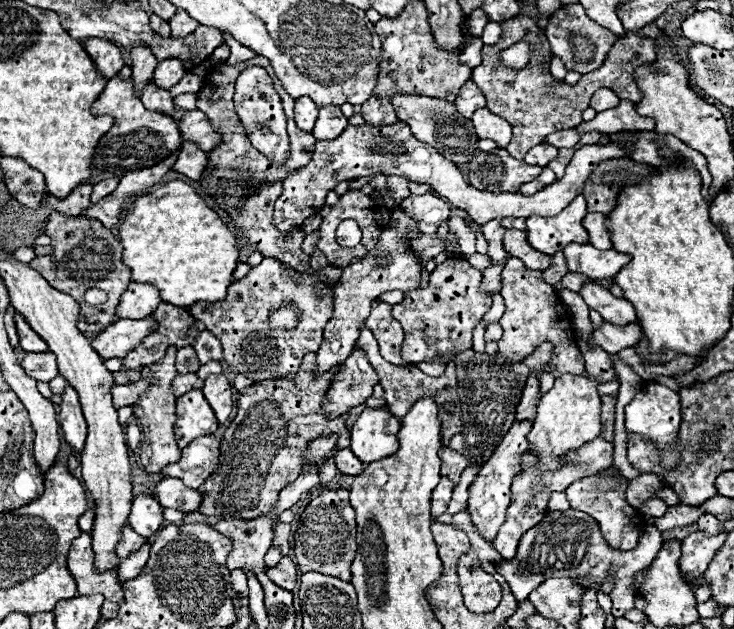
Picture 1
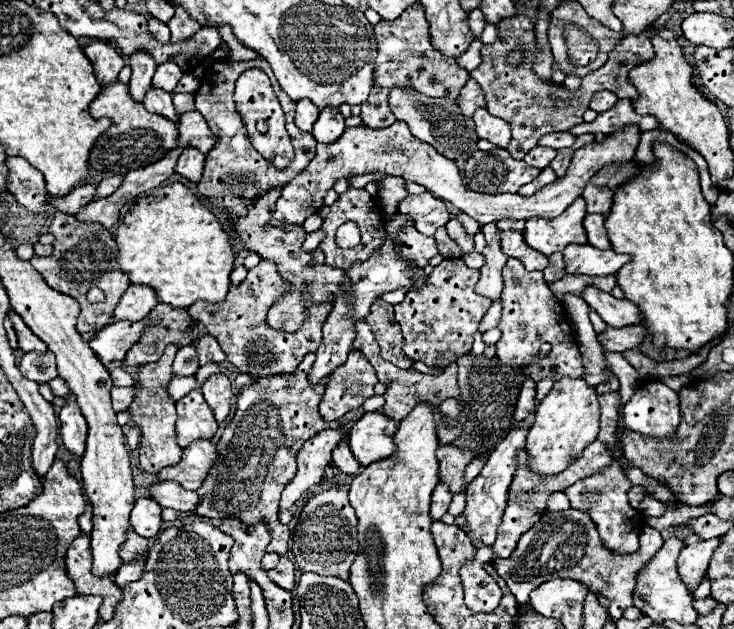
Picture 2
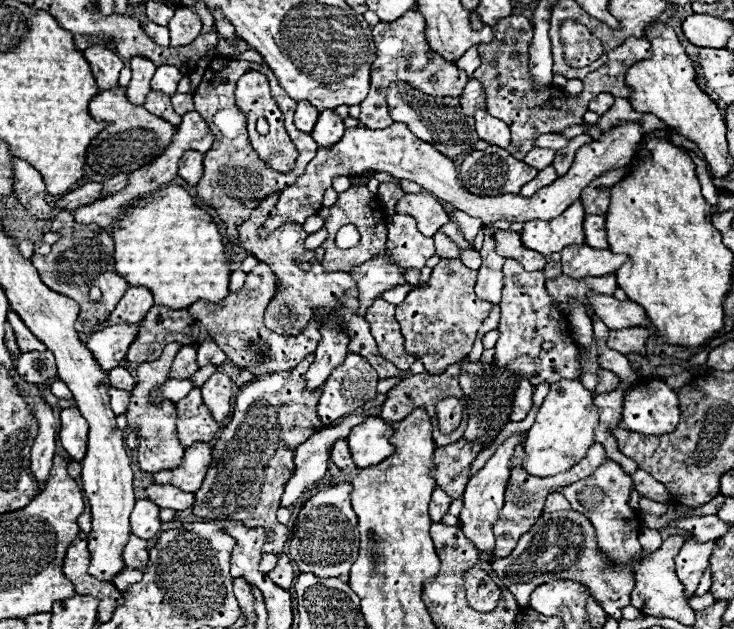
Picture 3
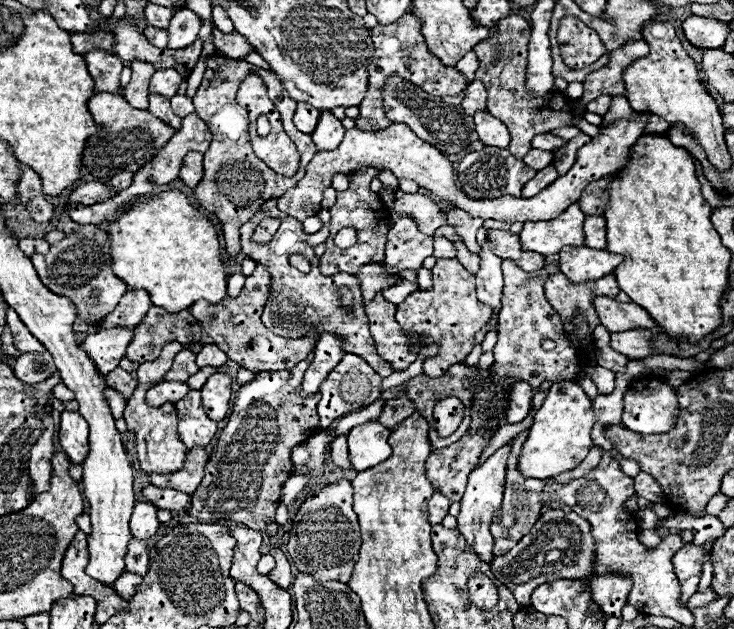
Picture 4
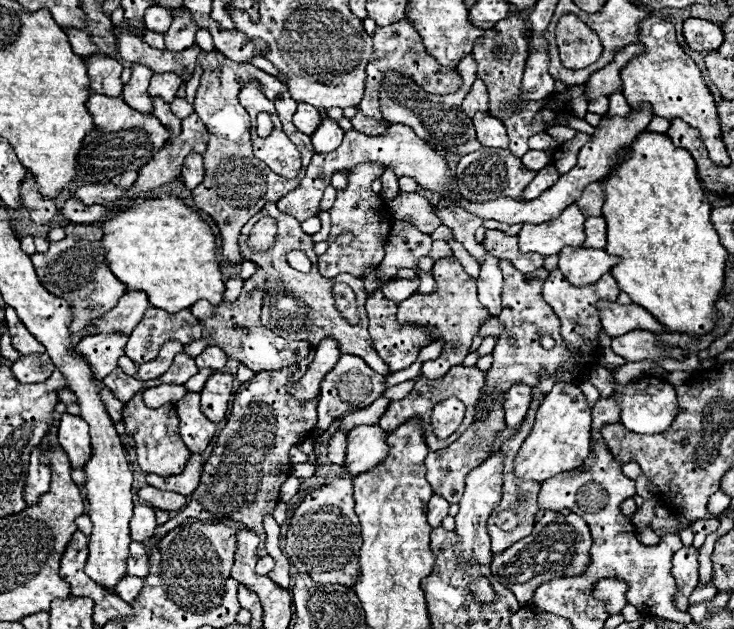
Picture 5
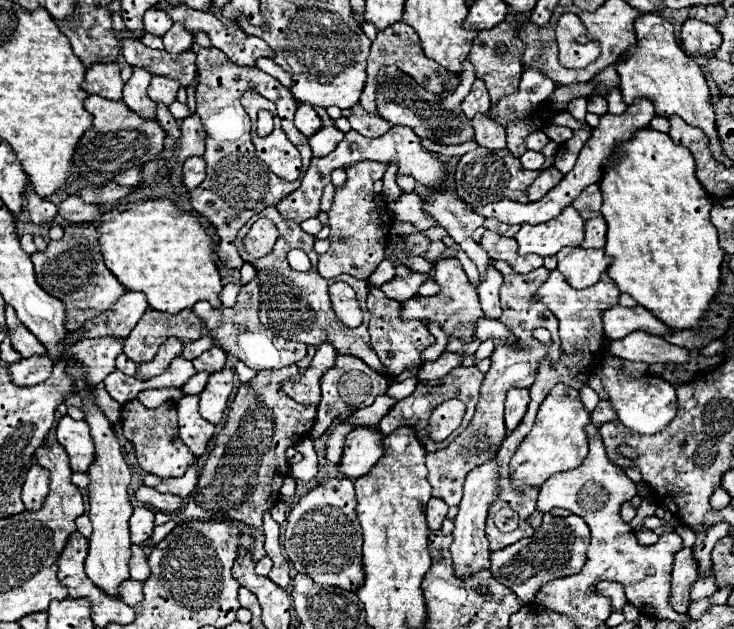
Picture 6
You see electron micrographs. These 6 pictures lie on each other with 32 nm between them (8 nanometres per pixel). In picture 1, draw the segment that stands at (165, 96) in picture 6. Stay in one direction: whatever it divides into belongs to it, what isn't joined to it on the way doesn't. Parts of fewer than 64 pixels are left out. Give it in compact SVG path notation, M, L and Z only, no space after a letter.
M164 60L156 66L156 72L154 72L154 84L158 88L164 88L164 90L170 90L172 86L176 86L180 82L180 78L186 74L184 66L180 64L180 60Z

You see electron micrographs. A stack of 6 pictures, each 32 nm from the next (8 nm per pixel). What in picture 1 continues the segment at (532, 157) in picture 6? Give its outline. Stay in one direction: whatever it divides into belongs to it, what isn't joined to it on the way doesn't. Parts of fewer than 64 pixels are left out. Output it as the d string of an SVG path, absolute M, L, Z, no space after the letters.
M538 144L536 148L532 148L526 156L524 156L524 162L526 164L532 164L532 166L540 166L540 168L544 168L554 156L556 156L556 152L558 152L558 148L552 148L552 146L548 146L548 144Z

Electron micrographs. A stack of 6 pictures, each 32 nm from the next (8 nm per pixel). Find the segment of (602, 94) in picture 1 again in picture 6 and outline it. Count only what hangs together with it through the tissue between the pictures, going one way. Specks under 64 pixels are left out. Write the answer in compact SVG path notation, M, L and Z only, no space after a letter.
M602 96L588 98L588 112L590 112L590 114L598 114L598 116L606 114L606 112L608 112L608 104L606 104L606 100L604 100Z

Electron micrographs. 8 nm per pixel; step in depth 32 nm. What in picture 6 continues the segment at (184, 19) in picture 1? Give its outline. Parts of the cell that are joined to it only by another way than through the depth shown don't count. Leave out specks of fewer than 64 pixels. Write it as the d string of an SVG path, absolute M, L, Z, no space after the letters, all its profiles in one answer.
M174 24L174 26L162 36L162 40L164 40L164 46L166 46L164 50L166 50L166 52L170 52L170 54L182 54L182 52L186 52L186 50L190 48L194 36L188 34L180 24Z

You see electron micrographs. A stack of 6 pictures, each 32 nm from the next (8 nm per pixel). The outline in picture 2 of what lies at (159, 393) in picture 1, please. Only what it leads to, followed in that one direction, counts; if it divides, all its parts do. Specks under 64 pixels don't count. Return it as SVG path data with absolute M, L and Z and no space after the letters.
M168 344L164 350L164 356L152 364L144 364L138 368L140 374L140 386L136 390L136 396L130 404L130 426L140 428L140 468L144 472L156 474L166 466L176 466L178 460L182 458L182 450L176 442L176 410L174 410L174 400L164 392L168 380L172 380L172 362L178 352L176 344Z

